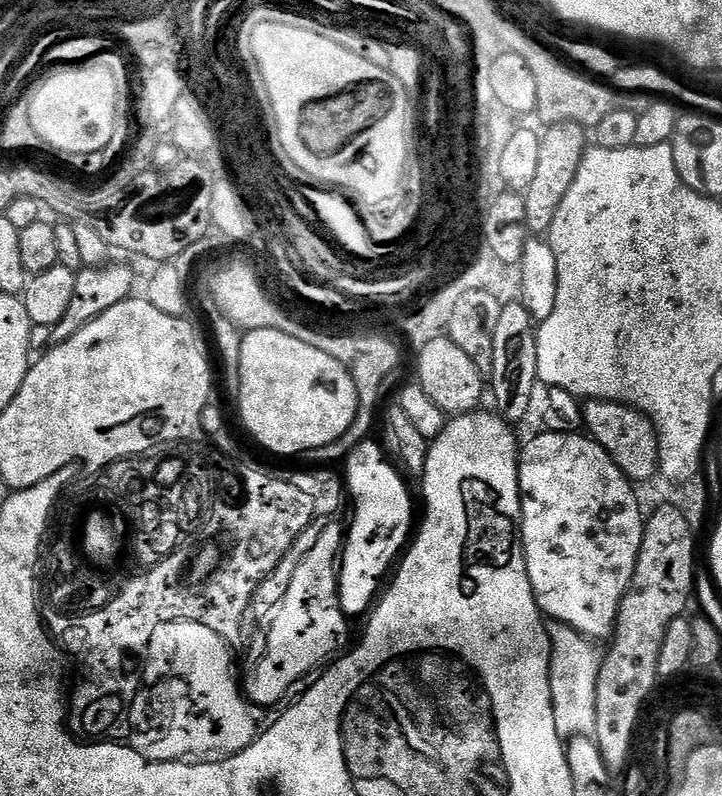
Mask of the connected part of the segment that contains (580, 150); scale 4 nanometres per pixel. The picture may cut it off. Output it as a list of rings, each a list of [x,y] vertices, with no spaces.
[[[562,122],[549,124],[543,129],[540,137],[538,170],[529,188],[522,192],[526,204],[526,224],[547,229],[554,222],[554,214],[558,214],[558,206],[562,206],[562,198],[566,190],[574,182],[578,174],[578,166],[582,166],[582,158],[590,144],[590,136],[583,124]]]

